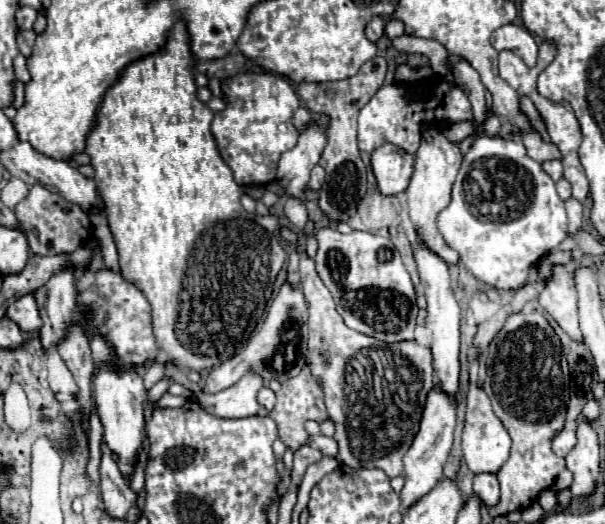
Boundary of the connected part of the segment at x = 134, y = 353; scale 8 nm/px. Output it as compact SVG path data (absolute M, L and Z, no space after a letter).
M99 270L97 274L85 272L77 280L77 302L87 306L87 324L91 332L103 334L111 344L119 364L145 364L159 356L159 348L155 344L153 328L151 328L151 308L147 298L139 288L127 282L119 272L113 270Z

